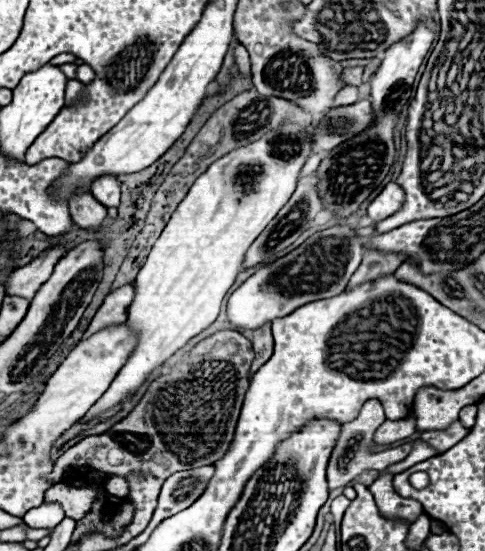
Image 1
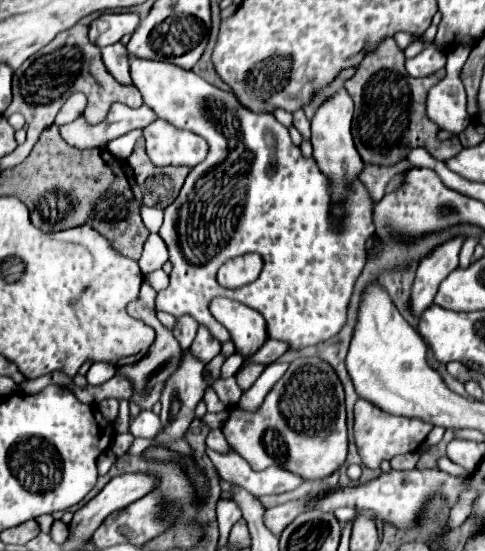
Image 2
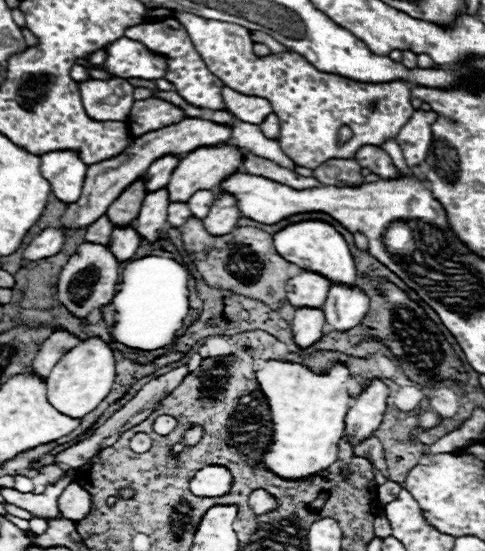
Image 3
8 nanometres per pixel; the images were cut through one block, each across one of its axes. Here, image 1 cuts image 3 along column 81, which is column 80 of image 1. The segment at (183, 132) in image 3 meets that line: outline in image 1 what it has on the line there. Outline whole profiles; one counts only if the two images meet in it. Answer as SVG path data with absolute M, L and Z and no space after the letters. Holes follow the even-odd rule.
M84 192L70 202L70 214L74 224L84 230L98 230L108 216L106 208L100 206L100 202L96 202L90 192Z

